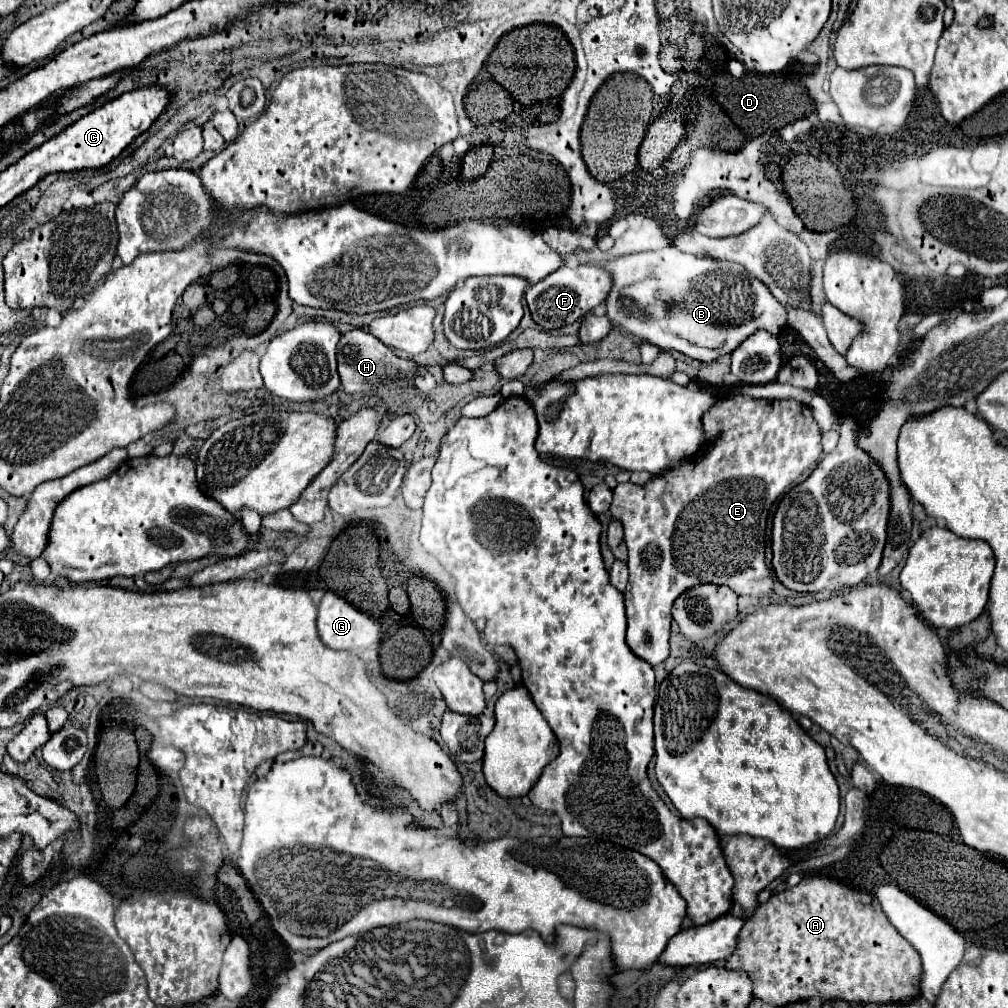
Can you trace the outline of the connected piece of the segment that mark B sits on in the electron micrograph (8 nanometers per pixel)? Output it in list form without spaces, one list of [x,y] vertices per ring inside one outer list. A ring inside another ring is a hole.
[[[669,247],[623,255],[601,267],[613,279],[607,297],[611,321],[659,349],[675,349],[703,363],[729,355],[757,329],[779,335],[787,325],[785,309],[769,289],[731,261],[695,257]],[[699,273],[701,277],[695,277]]]

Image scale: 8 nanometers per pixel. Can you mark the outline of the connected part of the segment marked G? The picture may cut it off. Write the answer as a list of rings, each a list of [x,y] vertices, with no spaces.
[[[325,593],[317,615],[319,637],[337,651],[357,653],[379,643],[379,625],[335,593]]]

